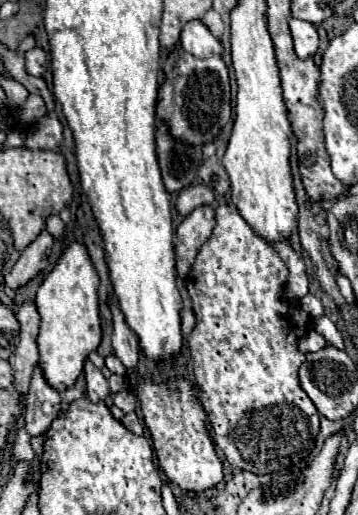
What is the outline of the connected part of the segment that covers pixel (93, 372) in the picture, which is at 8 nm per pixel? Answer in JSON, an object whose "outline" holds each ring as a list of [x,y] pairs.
{"outline":[[[89,360],[85,362],[85,376],[87,376],[87,398],[91,402],[105,400],[109,396],[109,384],[101,374],[101,370],[93,366]]]}

